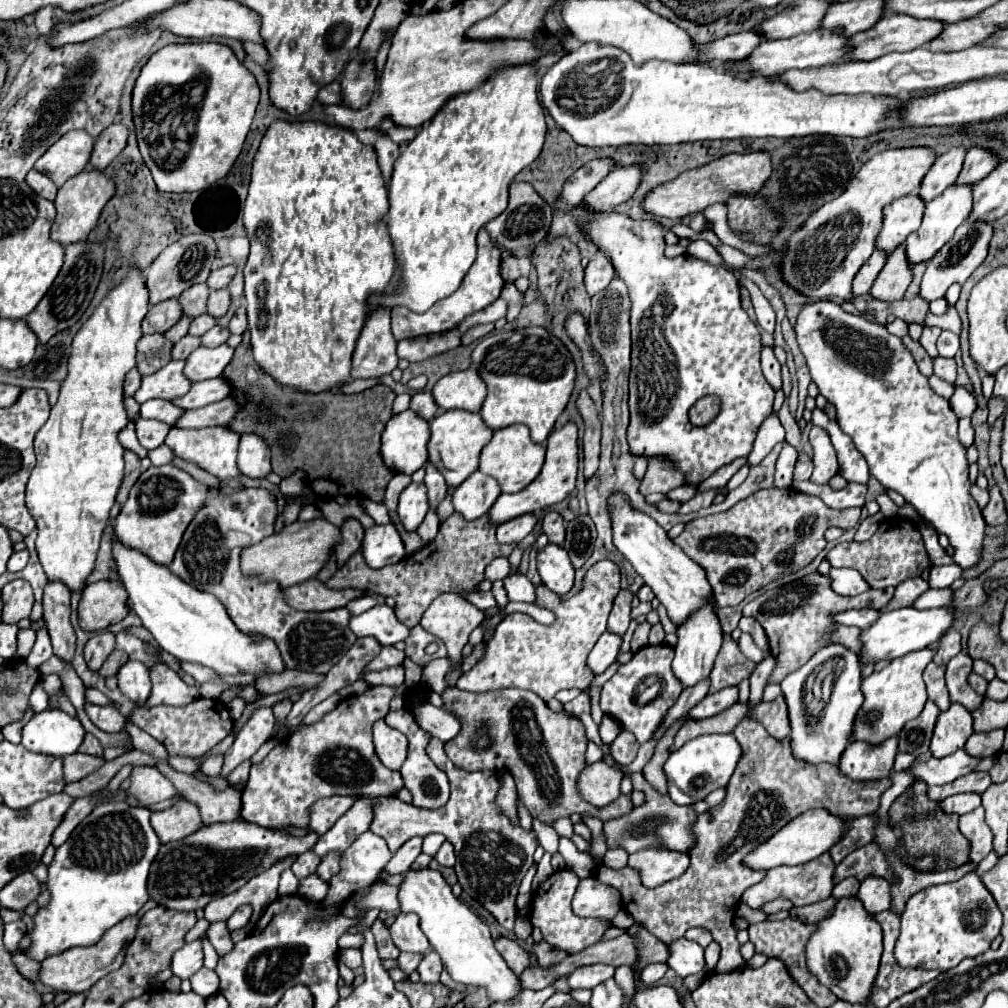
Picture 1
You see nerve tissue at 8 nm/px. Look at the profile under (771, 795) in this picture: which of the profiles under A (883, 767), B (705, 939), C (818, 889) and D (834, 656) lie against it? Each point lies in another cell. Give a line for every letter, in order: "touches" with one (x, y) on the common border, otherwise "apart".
A: touches (858, 780)
B: touches (700, 927)
C: touches (753, 884)
D: touches (806, 760)

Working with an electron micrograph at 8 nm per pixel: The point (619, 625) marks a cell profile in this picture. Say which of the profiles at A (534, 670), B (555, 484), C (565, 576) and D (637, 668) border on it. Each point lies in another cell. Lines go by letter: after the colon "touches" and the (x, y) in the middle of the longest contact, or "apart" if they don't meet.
A: touches (611, 609)
B: apart
C: apart
D: apart

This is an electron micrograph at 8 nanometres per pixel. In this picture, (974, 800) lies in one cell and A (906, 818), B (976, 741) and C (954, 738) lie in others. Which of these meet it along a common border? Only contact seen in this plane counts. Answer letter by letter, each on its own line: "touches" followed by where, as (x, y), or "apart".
A: touches (948, 812)
B: apart
C: apart

